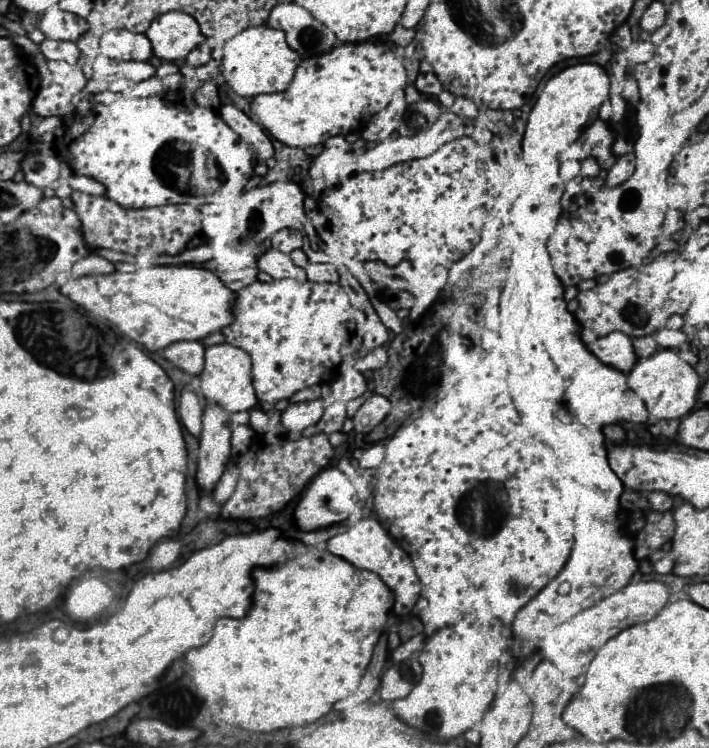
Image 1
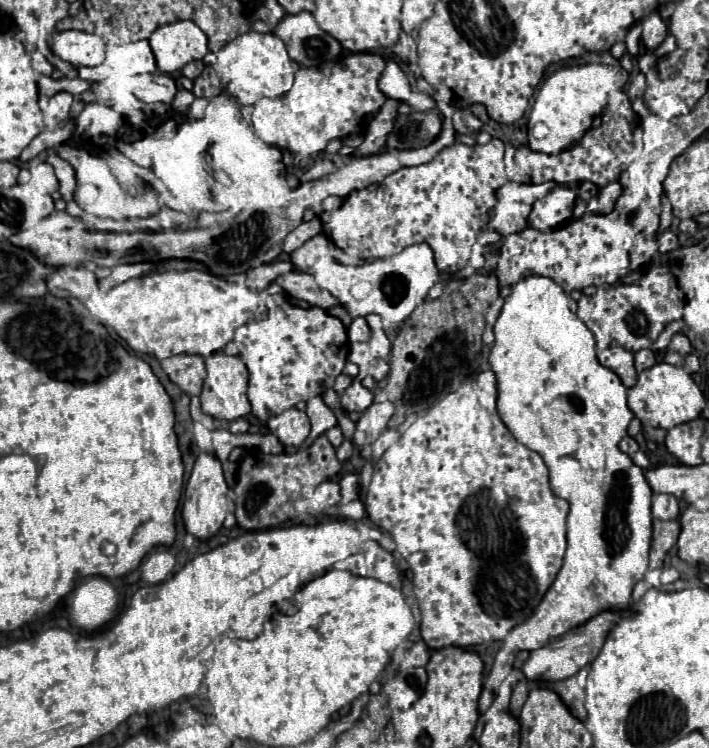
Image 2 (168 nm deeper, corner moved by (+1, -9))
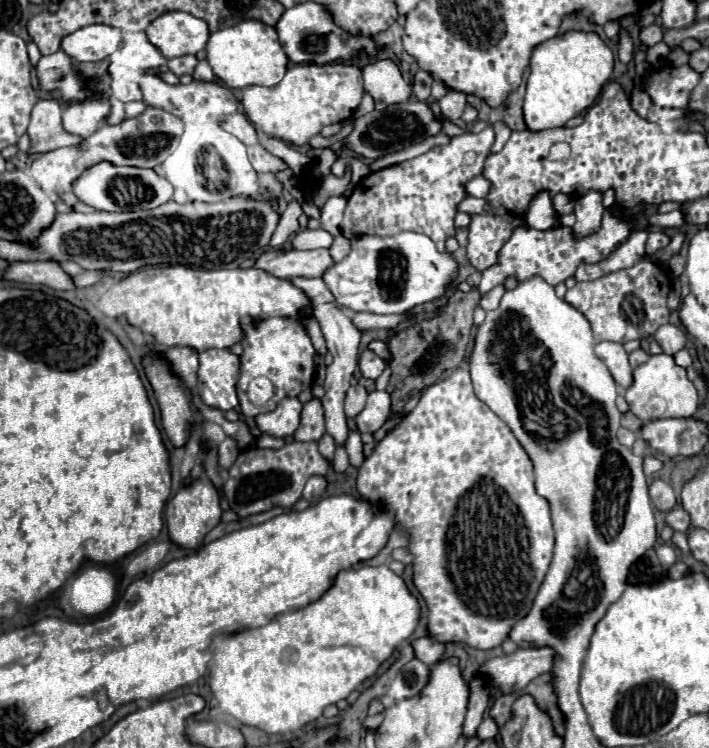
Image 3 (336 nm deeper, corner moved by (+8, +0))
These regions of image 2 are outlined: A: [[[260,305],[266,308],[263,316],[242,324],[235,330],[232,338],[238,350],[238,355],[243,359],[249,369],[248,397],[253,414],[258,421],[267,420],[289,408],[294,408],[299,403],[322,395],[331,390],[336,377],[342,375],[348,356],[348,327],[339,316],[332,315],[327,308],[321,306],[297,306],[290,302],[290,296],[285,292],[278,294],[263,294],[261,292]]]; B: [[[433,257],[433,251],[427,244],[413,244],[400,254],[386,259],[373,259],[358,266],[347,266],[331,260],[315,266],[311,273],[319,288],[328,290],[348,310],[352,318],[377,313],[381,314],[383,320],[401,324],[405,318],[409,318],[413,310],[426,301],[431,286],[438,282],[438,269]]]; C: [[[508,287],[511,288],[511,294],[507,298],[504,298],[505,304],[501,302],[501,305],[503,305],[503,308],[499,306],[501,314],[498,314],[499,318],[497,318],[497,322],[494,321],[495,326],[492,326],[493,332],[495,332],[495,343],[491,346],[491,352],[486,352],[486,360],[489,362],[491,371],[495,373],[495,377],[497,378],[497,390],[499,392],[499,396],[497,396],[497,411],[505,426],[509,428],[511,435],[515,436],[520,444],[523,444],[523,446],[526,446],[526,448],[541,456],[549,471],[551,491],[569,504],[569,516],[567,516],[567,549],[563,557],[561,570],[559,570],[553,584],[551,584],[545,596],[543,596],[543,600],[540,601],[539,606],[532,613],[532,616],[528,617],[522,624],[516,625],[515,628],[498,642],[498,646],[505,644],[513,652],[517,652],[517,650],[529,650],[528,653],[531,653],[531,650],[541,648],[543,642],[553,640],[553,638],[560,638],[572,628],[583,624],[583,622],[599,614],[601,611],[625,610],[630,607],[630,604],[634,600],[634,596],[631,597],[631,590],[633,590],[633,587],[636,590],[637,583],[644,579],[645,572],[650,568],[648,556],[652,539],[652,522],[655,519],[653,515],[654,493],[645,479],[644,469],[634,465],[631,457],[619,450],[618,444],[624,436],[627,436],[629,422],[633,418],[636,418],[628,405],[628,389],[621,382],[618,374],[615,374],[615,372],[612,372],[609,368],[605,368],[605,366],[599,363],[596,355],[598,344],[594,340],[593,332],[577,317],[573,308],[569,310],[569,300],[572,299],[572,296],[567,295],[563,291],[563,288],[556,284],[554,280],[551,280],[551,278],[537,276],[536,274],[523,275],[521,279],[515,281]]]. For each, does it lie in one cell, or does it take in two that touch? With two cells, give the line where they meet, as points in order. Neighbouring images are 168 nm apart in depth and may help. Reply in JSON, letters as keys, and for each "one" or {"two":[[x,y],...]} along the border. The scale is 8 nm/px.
{"A":"one","B":"one","C":"one"}

